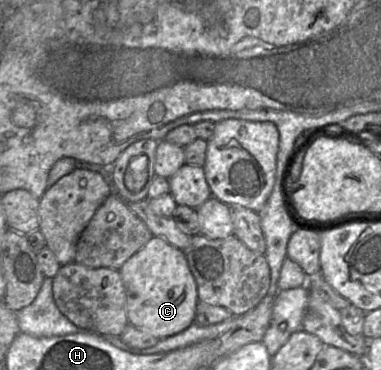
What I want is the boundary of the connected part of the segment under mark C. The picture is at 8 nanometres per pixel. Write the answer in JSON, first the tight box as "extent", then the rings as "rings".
{"extent":[119,236,199,340],"rings":[[[153,236],[119,269],[126,291],[128,323],[161,340],[174,336],[194,323],[199,302],[197,284],[184,251]]]}

